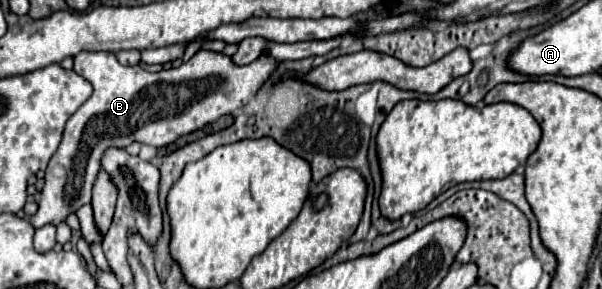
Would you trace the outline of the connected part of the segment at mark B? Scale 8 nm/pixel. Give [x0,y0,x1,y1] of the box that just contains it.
[30,49,278,227]

